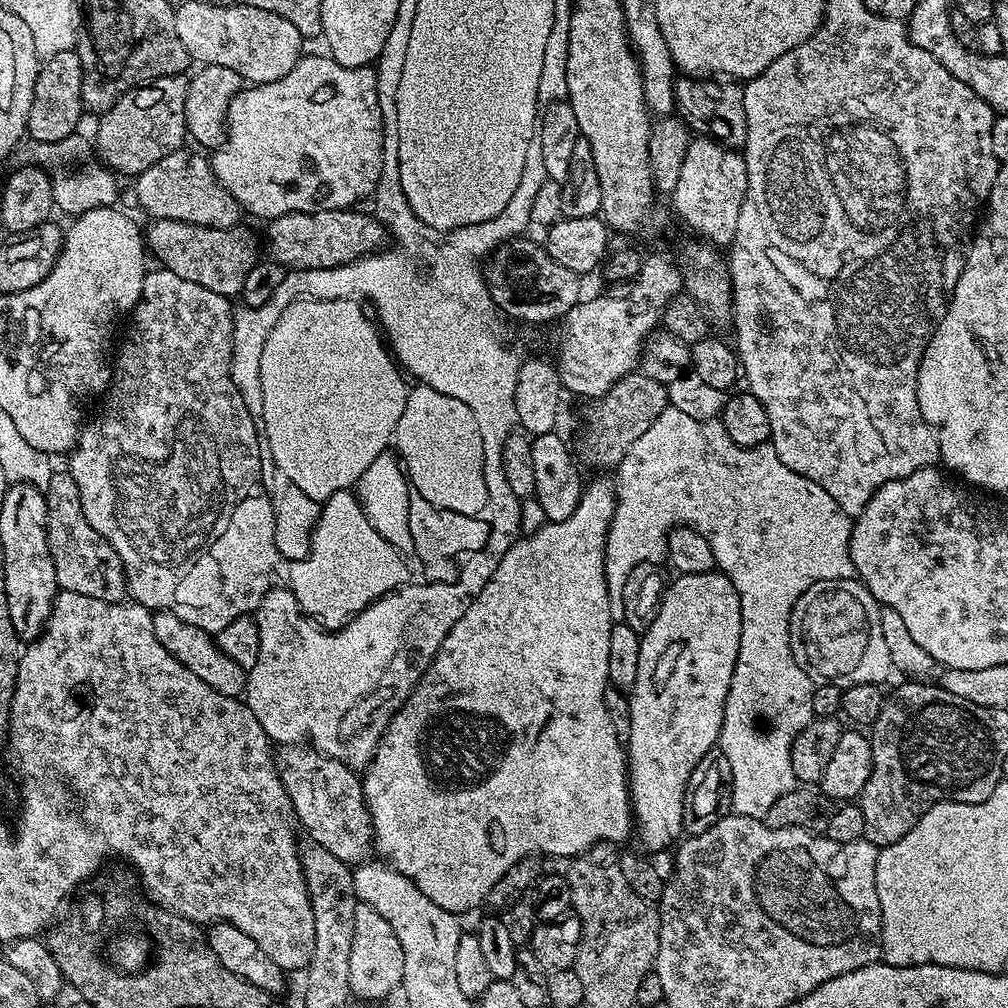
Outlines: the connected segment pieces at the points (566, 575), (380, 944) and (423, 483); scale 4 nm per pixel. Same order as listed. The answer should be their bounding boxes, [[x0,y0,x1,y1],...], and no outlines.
[[363,480,634,914],[348,903,404,1000],[395,385,484,512]]

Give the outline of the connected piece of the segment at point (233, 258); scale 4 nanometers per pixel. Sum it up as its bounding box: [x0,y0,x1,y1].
[146,220,262,298]

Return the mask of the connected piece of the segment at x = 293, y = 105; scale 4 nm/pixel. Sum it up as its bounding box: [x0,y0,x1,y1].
[210,54,384,218]

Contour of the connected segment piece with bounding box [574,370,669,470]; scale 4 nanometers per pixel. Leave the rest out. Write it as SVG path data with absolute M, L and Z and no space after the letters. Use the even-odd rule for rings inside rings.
M637 370L629 376L623 376L612 389L595 397L589 404L592 405L584 412L588 425L580 441L574 444L575 455L585 469L615 470L619 468L626 450L630 450L630 446L634 446L634 442L638 442L638 438L642 438L643 432L653 424L654 418L658 418L658 414L669 407L668 389L654 382L654 378L646 378L643 371Z

